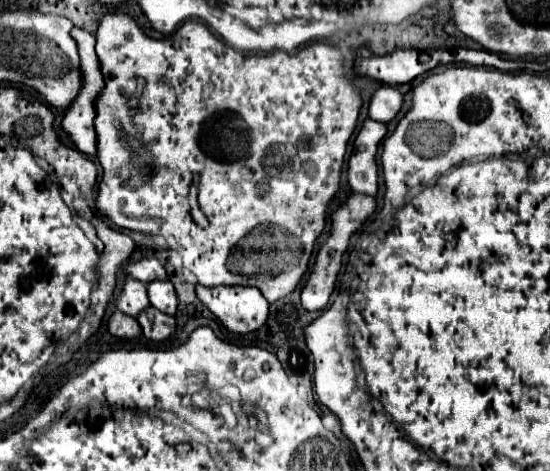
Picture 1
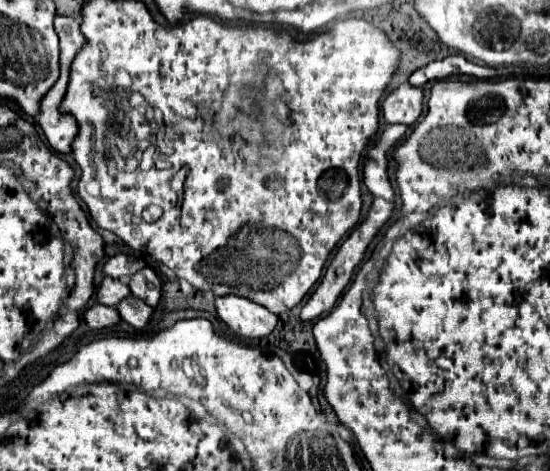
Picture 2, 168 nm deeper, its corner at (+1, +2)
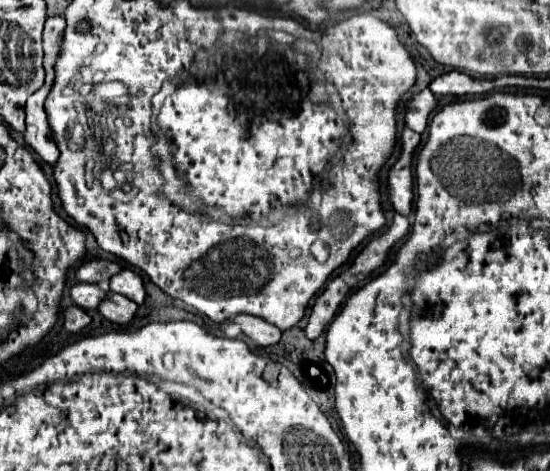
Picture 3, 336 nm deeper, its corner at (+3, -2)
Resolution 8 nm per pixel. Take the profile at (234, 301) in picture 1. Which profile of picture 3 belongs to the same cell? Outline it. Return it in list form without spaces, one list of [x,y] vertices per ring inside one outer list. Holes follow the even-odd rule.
[[[238,314],[238,316],[234,318],[234,322],[240,324],[242,332],[244,332],[252,342],[256,342],[256,344],[262,346],[262,348],[266,348],[266,346],[274,346],[274,344],[280,342],[282,332],[280,332],[276,326],[268,324],[266,320],[258,318],[258,316]]]

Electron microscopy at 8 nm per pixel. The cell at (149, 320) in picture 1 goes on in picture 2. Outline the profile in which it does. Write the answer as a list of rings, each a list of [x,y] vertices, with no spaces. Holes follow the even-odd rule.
[[[134,296],[124,298],[116,308],[118,308],[122,320],[126,320],[136,330],[144,330],[150,322],[150,316],[154,314],[154,308],[146,306],[140,298],[134,298]]]

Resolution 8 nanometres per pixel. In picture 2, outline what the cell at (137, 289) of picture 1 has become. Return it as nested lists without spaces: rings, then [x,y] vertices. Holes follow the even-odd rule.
[[[104,278],[98,288],[98,302],[104,306],[118,306],[118,302],[122,302],[122,298],[126,298],[128,294],[128,284],[114,278]]]

